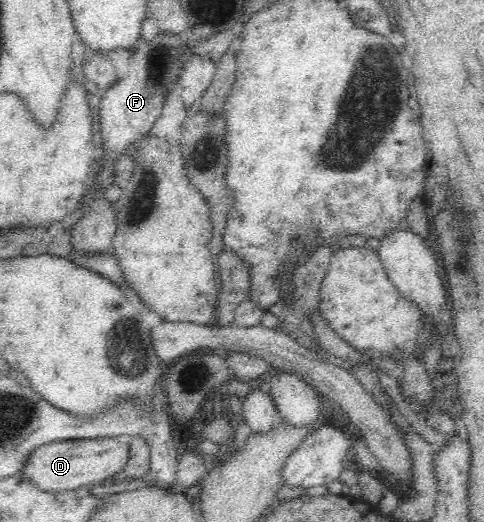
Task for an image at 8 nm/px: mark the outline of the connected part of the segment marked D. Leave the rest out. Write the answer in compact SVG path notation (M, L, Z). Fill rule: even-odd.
M116 437L74 439L42 445L32 450L19 472L36 484L38 489L57 493L76 490L87 485L98 485L105 478L120 472L126 460L128 460L128 445L118 444Z

